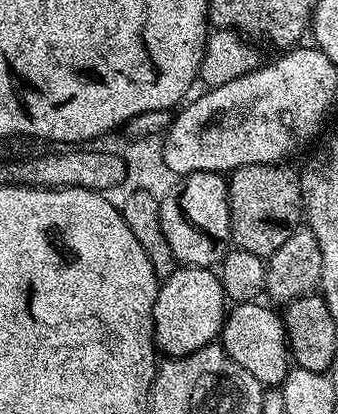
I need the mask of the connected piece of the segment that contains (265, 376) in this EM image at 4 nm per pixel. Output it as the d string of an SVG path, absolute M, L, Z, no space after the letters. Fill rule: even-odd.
M263 301L241 302L233 305L227 311L224 327L220 330L218 339L219 345L224 347L224 351L234 360L234 364L242 364L254 380L258 380L265 388L276 388L284 383L290 369L290 355L288 353L288 337L284 331L284 319L279 313L271 310L271 305L263 306Z

